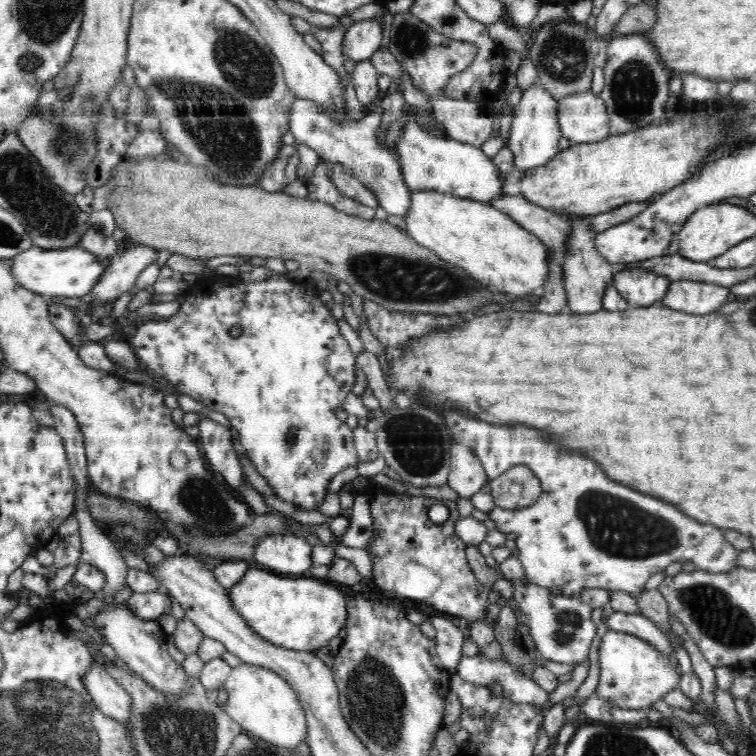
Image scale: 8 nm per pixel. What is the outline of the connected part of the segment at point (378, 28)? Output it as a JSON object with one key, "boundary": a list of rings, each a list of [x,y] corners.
{"boundary":[[[367,19],[347,28],[342,44],[344,59],[354,63],[371,59],[381,47],[383,23],[380,19]]]}

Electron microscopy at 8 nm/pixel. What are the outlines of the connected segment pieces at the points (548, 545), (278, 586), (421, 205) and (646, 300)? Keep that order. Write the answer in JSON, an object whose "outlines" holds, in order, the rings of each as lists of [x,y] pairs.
{"outlines":[[[[446,410],[442,412],[446,427],[448,427],[449,433],[453,438],[454,443],[458,443],[473,450],[473,453],[482,462],[484,471],[486,472],[489,483],[486,483],[483,489],[477,494],[474,494],[469,500],[472,501],[472,505],[482,512],[486,512],[488,516],[496,521],[496,529],[503,534],[516,533],[518,536],[516,540],[516,550],[519,551],[520,564],[523,564],[525,570],[525,578],[529,583],[534,583],[542,587],[549,589],[557,588],[561,590],[561,595],[572,596],[575,598],[581,597],[580,591],[586,588],[603,588],[609,591],[624,591],[630,594],[636,595],[644,590],[646,581],[652,574],[657,572],[663,572],[667,566],[670,566],[672,562],[687,561],[694,562],[696,569],[702,571],[712,572],[714,574],[727,573],[737,567],[736,560],[738,558],[739,550],[729,544],[722,534],[720,528],[716,526],[706,526],[706,524],[700,524],[698,520],[692,520],[690,516],[684,516],[682,512],[678,512],[674,506],[662,502],[662,500],[656,500],[652,496],[646,496],[646,494],[640,494],[640,492],[634,492],[632,488],[626,488],[614,480],[610,480],[592,460],[584,458],[584,456],[576,456],[574,452],[570,454],[566,448],[561,448],[559,444],[554,444],[550,440],[546,440],[544,434],[538,434],[536,430],[530,430],[526,426],[514,426],[514,428],[508,428],[508,426],[500,426],[500,424],[488,424],[483,420],[474,420],[474,418],[468,418],[464,416],[462,412],[456,412],[456,410]]],[[[248,569],[238,584],[228,589],[236,611],[262,639],[288,649],[314,651],[341,636],[348,618],[342,590],[322,584],[313,576],[288,577],[262,569]]],[[[436,191],[411,192],[410,206],[405,216],[407,233],[420,245],[433,250],[441,260],[464,269],[476,283],[518,298],[540,293],[548,278],[547,246],[534,233],[520,226],[512,217],[494,205],[480,201],[461,199]]],[[[626,269],[613,276],[613,284],[630,306],[650,306],[668,292],[671,280],[648,270]]]]}

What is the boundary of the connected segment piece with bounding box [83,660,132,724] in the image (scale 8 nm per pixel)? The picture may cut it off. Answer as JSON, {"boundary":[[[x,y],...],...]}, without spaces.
{"boundary":[[[94,660],[83,674],[83,683],[100,712],[122,724],[129,723],[132,697],[110,676],[106,664]]]}

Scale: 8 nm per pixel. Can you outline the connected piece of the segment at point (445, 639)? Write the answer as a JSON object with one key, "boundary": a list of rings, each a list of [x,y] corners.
{"boundary":[[[438,614],[428,619],[436,629],[436,652],[441,664],[451,674],[456,674],[458,662],[462,656],[464,634],[462,626],[455,625],[453,619],[447,615]]]}

